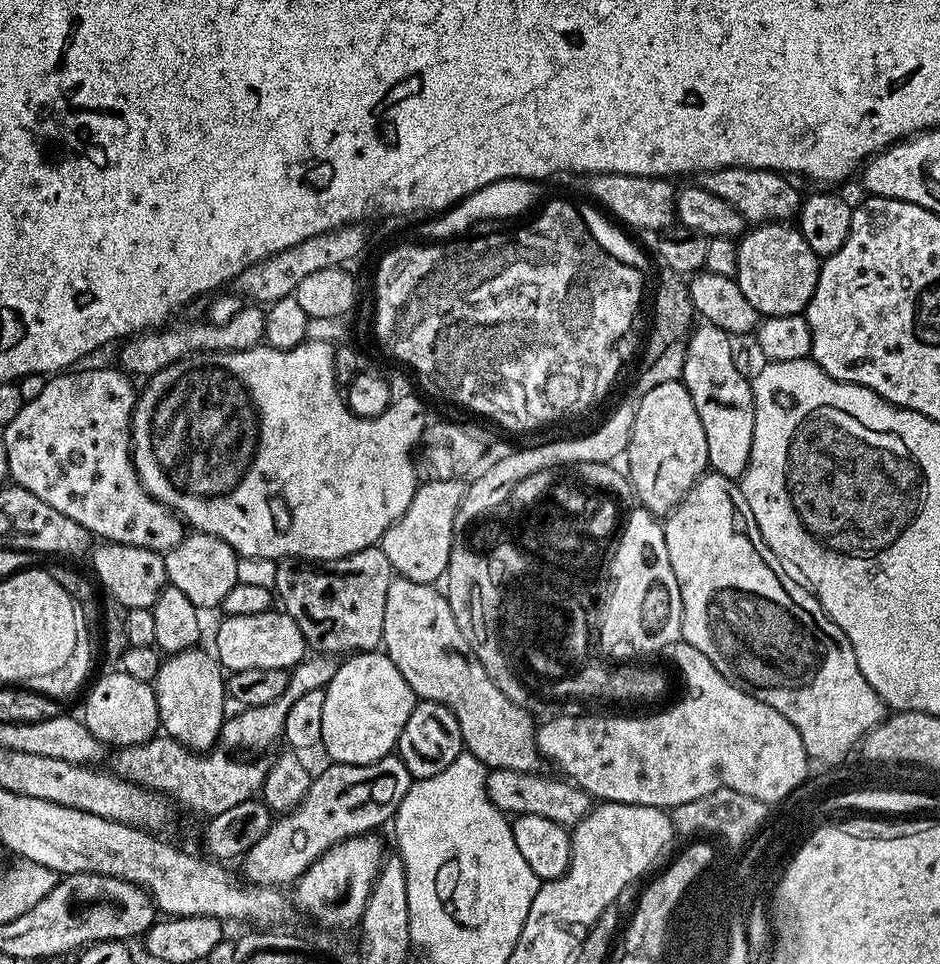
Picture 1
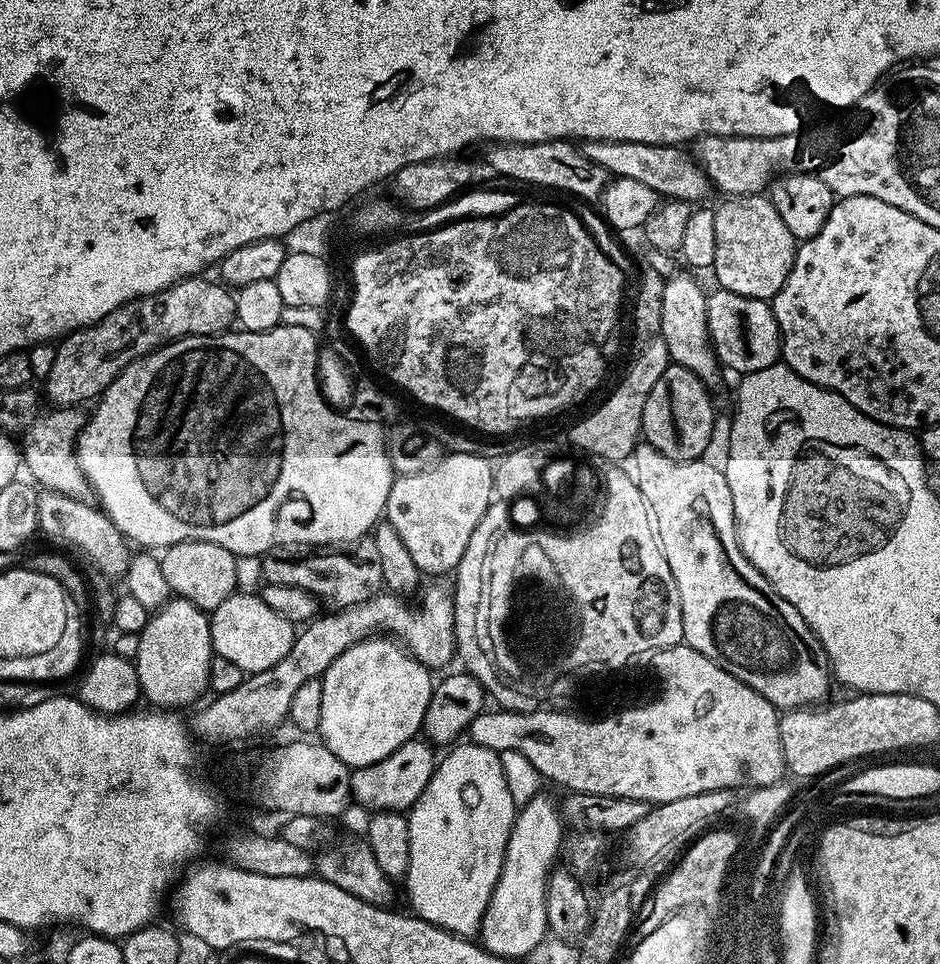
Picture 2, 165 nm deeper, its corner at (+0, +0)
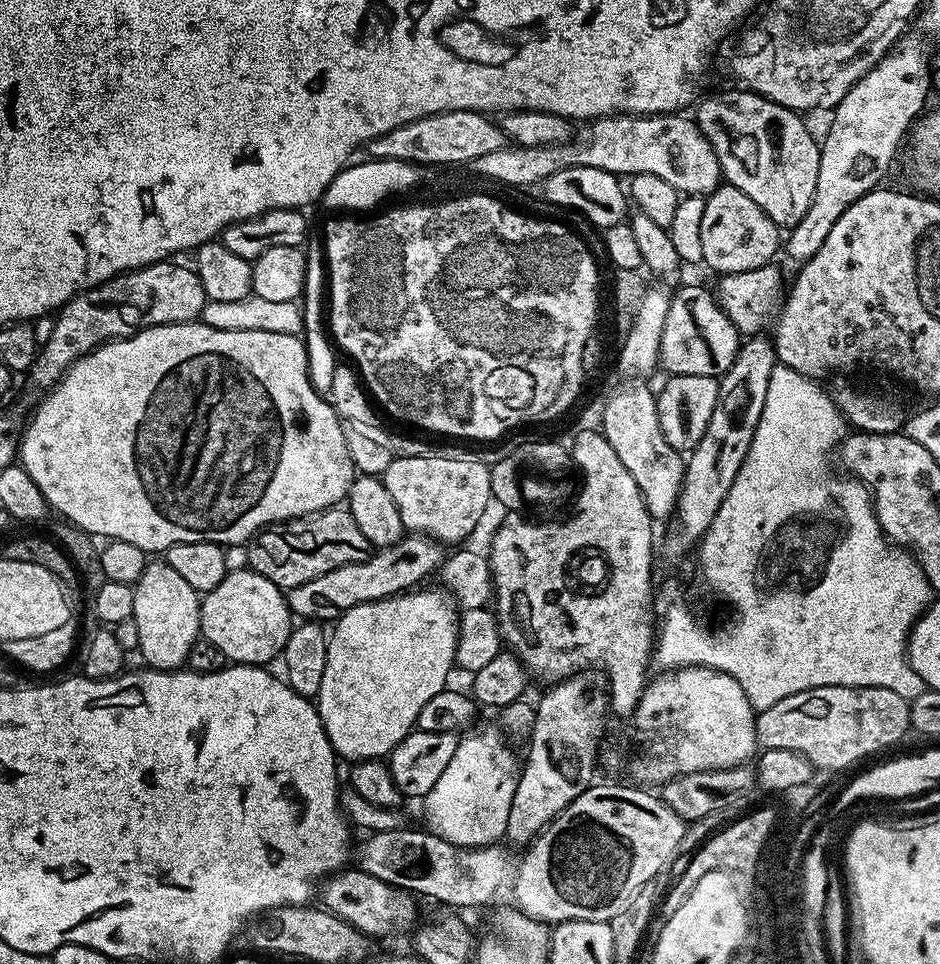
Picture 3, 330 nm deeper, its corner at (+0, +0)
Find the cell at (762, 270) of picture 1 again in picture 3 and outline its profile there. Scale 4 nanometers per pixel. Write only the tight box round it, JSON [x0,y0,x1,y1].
[701,184,782,275]

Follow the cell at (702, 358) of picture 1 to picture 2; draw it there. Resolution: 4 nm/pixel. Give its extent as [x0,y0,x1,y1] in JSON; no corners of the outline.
[659,274,722,385]

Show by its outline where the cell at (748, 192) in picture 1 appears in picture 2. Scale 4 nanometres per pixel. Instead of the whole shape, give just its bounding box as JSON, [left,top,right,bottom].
[582,140,714,202]

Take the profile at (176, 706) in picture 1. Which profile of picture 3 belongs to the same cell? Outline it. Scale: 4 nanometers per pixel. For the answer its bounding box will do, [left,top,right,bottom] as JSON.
[132,558,201,672]

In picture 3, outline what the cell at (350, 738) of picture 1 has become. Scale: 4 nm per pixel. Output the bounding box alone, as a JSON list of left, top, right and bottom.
[318,587,460,761]

